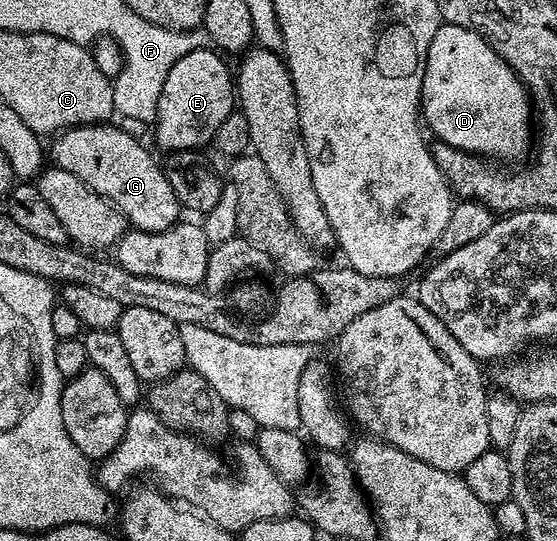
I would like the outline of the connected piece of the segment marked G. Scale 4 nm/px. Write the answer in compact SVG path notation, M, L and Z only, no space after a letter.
M113 122L84 124L78 128L66 128L65 131L56 133L52 140L52 163L58 168L67 170L67 174L75 174L75 178L79 178L79 182L83 182L91 190L95 190L95 194L99 194L104 200L110 200L136 231L166 232L167 229L172 228L182 219L181 203L175 194L175 190L171 190L171 182L167 182L164 167L131 133L116 128Z

